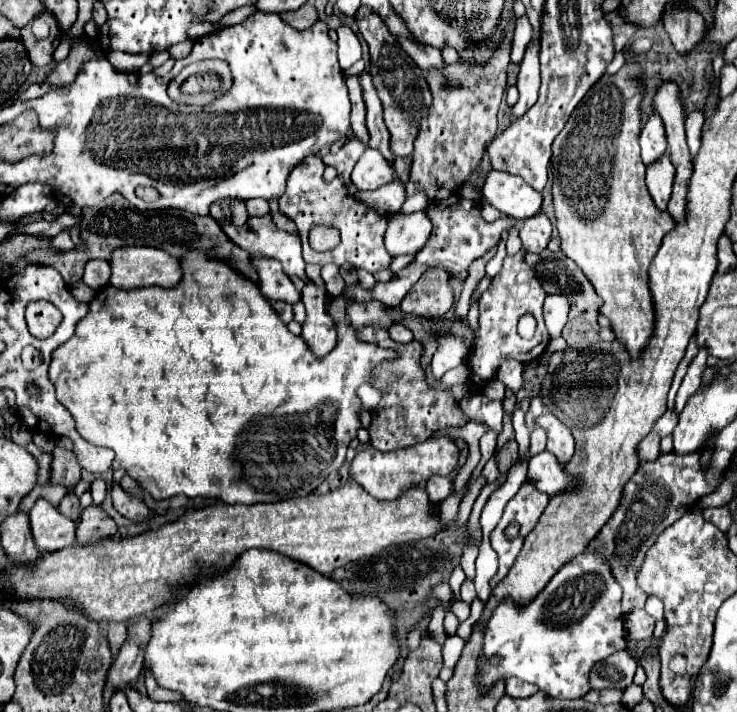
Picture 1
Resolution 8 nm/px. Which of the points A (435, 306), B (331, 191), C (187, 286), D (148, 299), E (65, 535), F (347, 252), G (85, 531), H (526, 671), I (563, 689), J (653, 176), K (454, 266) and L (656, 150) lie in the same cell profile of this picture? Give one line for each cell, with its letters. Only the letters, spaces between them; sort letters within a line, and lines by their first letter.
A
B F
C D
E
G
H I
J
K
L

